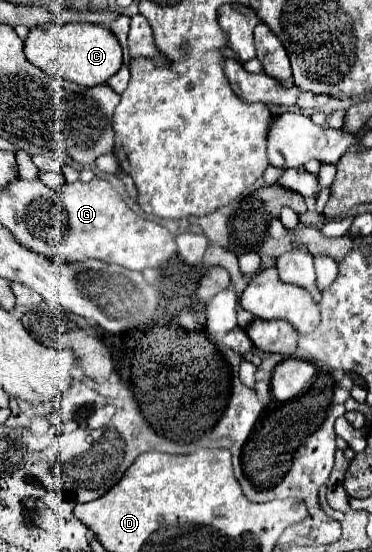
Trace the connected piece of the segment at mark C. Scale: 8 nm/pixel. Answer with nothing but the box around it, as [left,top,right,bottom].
[24,22,122,86]

